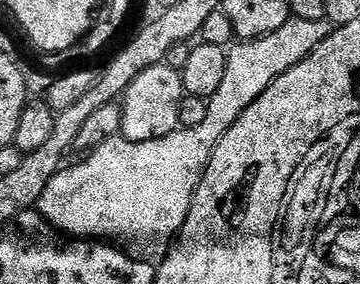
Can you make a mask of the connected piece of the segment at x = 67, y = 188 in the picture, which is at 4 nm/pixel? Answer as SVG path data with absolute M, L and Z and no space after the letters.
M293 16L278 32L270 32L261 38L240 40L228 50L228 65L226 77L222 80L222 88L207 99L208 111L206 120L200 118L202 124L193 130L179 129L170 136L150 140L149 142L131 142L129 138L117 136L106 140L81 160L77 166L65 165L46 184L46 192L42 192L38 203L38 213L53 230L72 240L103 240L123 248L131 257L139 258L142 262L159 264L163 262L172 243L176 241L180 229L186 224L186 216L192 207L192 197L196 194L198 184L206 172L212 159L218 140L231 126L236 123L238 116L278 80L290 68L294 68L302 60L332 35L333 23L327 20L302 20Z

